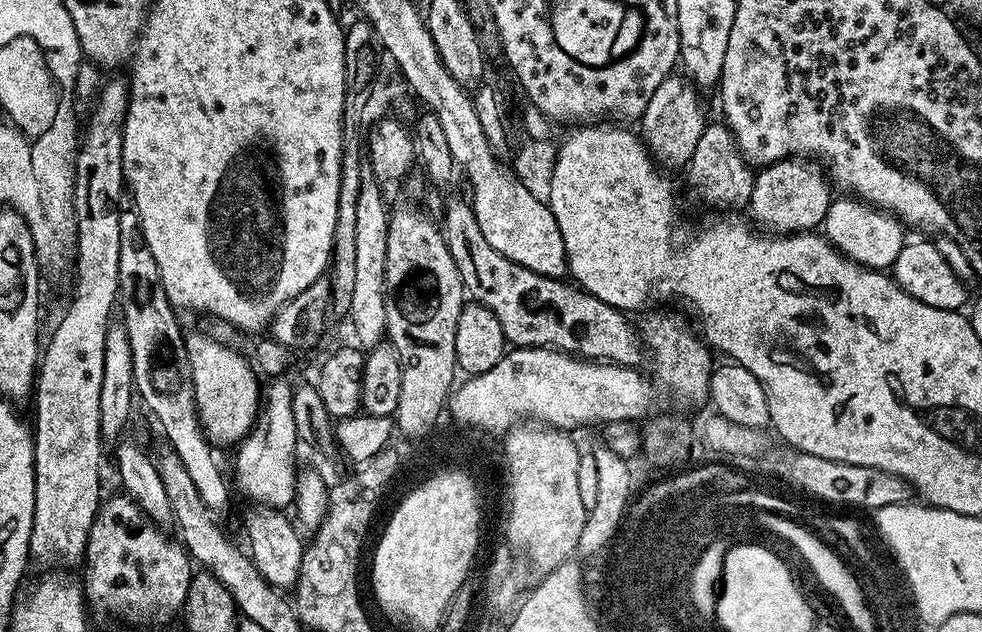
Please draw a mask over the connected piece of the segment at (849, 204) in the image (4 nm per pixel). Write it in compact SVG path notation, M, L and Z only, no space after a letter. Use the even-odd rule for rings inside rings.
M836 198L826 210L822 225L822 235L848 259L866 268L877 270L891 269L898 254L906 245L905 225L891 212L874 208L859 198ZM844 199L844 200L840 200Z

